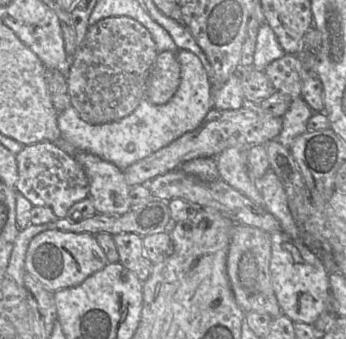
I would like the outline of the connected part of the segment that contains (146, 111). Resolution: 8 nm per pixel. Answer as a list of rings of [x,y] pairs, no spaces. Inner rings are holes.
[[[186,50],[175,55],[181,67],[181,82],[169,102],[153,105],[143,98],[130,115],[118,121],[98,125],[83,120],[70,106],[57,115],[61,139],[75,150],[91,153],[123,171],[196,129],[212,108],[211,84],[202,62],[196,55]]]

